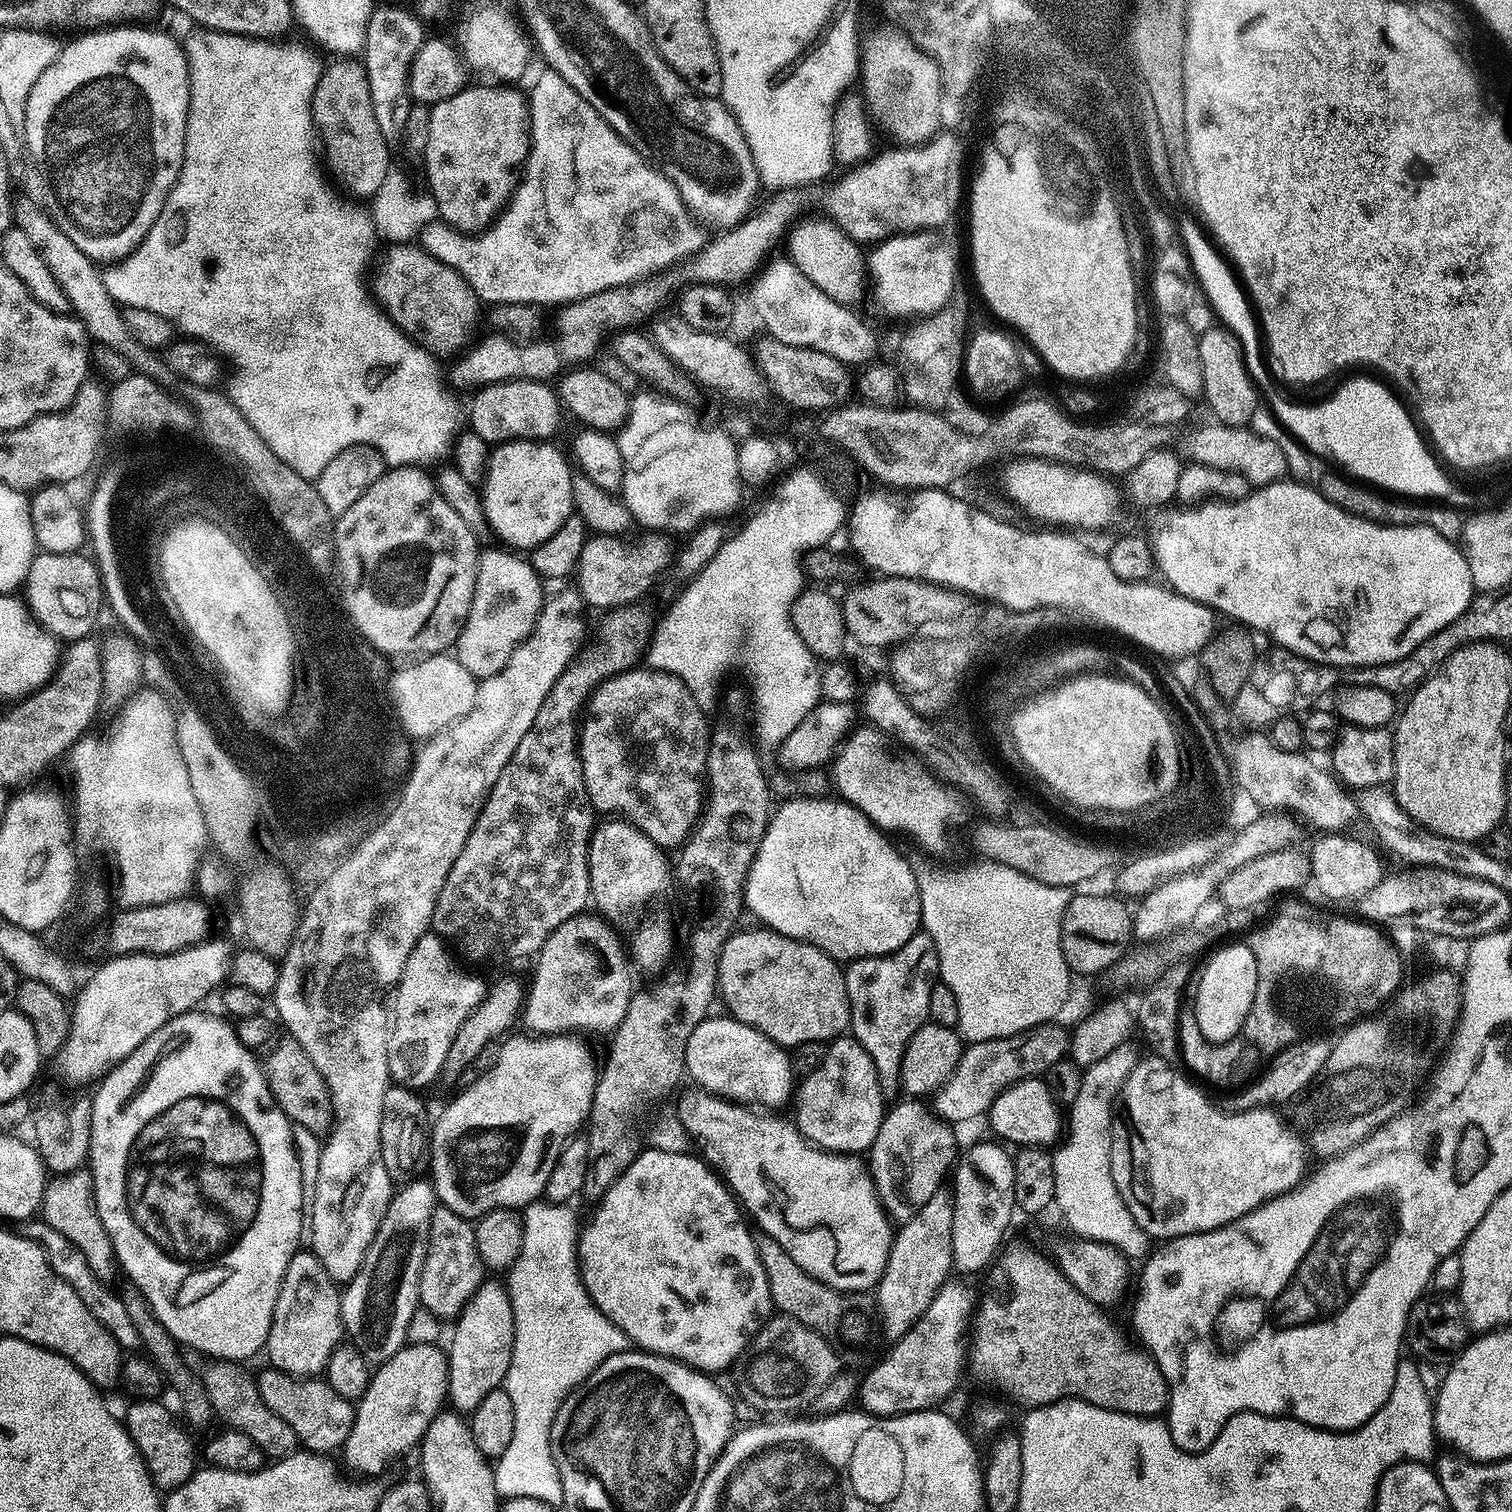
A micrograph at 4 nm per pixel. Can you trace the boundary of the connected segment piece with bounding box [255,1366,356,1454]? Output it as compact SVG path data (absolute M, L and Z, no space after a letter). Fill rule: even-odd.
M265 1367L261 1376L255 1377L262 1402L294 1430L297 1441L307 1451L321 1454L332 1454L332 1451L343 1449L351 1427L355 1424L356 1409L353 1401L342 1398L324 1378L301 1378L291 1376L289 1372L279 1372L276 1368Z

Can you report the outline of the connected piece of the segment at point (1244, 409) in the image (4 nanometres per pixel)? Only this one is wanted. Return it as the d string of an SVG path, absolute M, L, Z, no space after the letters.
M1213 326L1210 330L1199 333L1198 358L1202 358L1203 399L1208 399L1208 408L1215 419L1231 428L1243 428L1251 425L1252 415L1257 410L1258 389L1244 364L1244 351L1240 339L1223 326Z

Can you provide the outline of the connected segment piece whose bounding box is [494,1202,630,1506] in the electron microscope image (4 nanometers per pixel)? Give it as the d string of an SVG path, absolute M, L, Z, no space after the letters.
M537 1202L528 1204L522 1210L522 1219L524 1221L524 1229L522 1230L522 1250L518 1254L518 1258L512 1267L507 1269L506 1287L508 1289L508 1297L512 1303L514 1310L514 1350L510 1358L510 1370L506 1374L502 1387L509 1394L511 1405L514 1406L514 1434L511 1435L510 1444L500 1458L495 1461L494 1471L496 1474L496 1495L500 1498L513 1500L514 1498L538 1498L547 1504L563 1505L564 1495L562 1494L562 1478L558 1474L558 1466L552 1457L550 1450L550 1430L554 1418L558 1414L558 1410L562 1406L562 1402L572 1393L572 1390L579 1386L583 1380L590 1378L590 1374L594 1374L594 1370L602 1362L606 1362L606 1358L613 1356L615 1352L629 1351L630 1341L624 1331L618 1326L614 1326L614 1322L610 1322L610 1318L606 1318L606 1314L602 1310L598 1310L598 1306L590 1298L590 1294L584 1288L584 1280L580 1276L580 1266L578 1263L578 1224L576 1228L576 1216L571 1212L568 1204L550 1204L547 1202Z

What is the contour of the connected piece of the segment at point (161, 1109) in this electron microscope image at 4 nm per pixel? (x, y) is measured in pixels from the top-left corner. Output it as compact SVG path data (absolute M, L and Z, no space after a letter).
M193 1010L183 1012L180 1016L175 1016L172 1020L168 1020L158 1030L154 1030L154 1034L150 1034L150 1038L146 1038L146 1042L142 1042L142 1046L138 1046L131 1054L128 1055L115 1068L108 1071L108 1075L99 1081L98 1087L95 1089L96 1096L91 1097L92 1101L92 1125L90 1126L90 1171L92 1173L92 1181L94 1182L94 1196L96 1197L96 1209L102 1218L102 1226L106 1226L106 1230L112 1239L112 1245L116 1251L116 1259L119 1267L128 1275L127 1279L131 1283L136 1284L138 1290L145 1295L152 1307L154 1315L157 1316L162 1326L166 1328L176 1340L178 1345L185 1349L193 1348L196 1352L205 1352L208 1358L212 1360L234 1360L237 1362L248 1362L248 1359L255 1354L256 1351L263 1349L268 1342L270 1334L270 1322L274 1314L274 1306L278 1302L278 1290L282 1286L282 1278L288 1269L290 1258L301 1247L300 1239L302 1239L302 1202L304 1195L302 1194L302 1170L298 1166L298 1154L296 1147L292 1141L292 1125L293 1121L289 1120L286 1113L276 1105L276 1100L272 1097L272 1092L268 1088L268 1077L265 1069L256 1061L257 1053L251 1048L247 1048L239 1040L237 1029L223 1015L215 1016L212 1012L200 1012L204 1010Z

